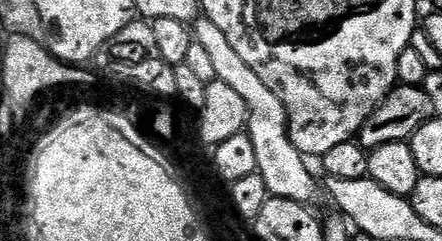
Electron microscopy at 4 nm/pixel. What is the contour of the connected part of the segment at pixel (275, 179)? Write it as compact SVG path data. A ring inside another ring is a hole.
M198 17L192 23L191 34L196 45L201 46L203 52L207 52L214 79L227 84L249 109L247 133L252 147L255 148L256 174L263 176L263 184L267 184L270 195L283 200L313 204L317 197L322 197L323 190L319 182L309 175L309 166L305 163L308 162L306 155L300 154L295 144L291 144L287 112L279 96L275 96L275 92L271 92L271 88L267 88L263 80L259 80L259 76L255 76L255 72L251 72L251 68L247 68L247 64L239 60L239 56L235 56L235 50L231 48L231 44L227 44L223 32L219 32L219 28L215 28L209 18Z

